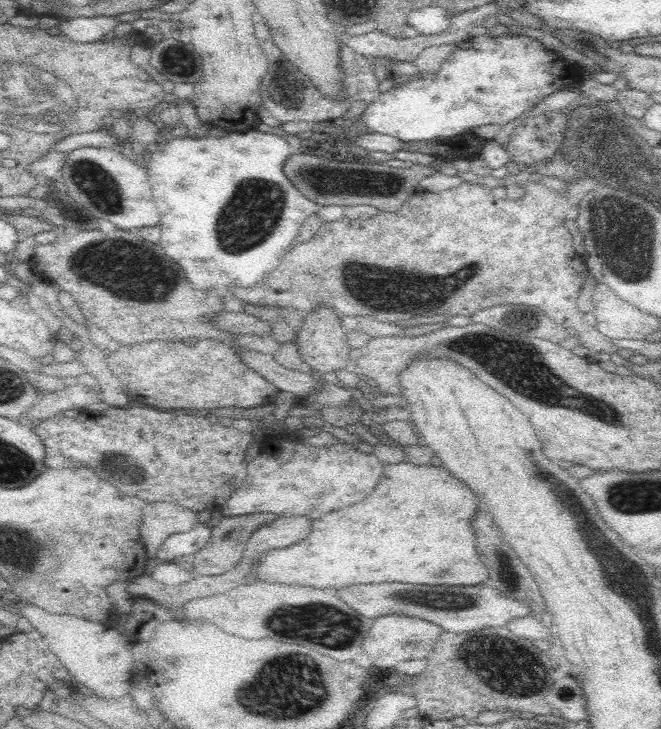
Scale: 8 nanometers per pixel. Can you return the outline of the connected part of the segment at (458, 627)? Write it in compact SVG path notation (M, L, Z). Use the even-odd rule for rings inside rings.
M374 584L374 586L352 586L338 592L338 596L366 618L378 618L384 614L406 614L418 616L438 624L446 632L468 634L474 630L503 628L512 620L533 617L528 603L516 600L487 584L468 586L424 586L414 584Z

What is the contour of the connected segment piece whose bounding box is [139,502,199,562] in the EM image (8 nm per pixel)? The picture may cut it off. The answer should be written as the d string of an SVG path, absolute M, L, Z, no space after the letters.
M148 502L143 508L140 526L141 544L153 562L156 548L171 534L189 531L199 520L199 513L168 502Z

